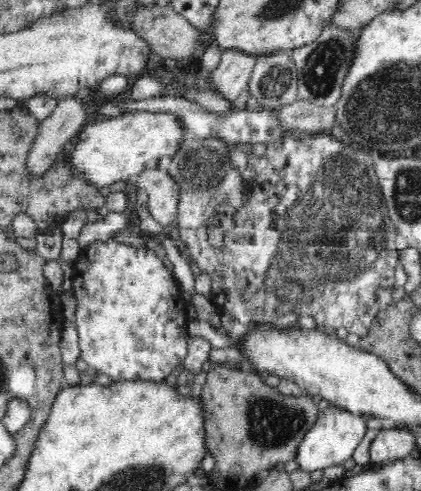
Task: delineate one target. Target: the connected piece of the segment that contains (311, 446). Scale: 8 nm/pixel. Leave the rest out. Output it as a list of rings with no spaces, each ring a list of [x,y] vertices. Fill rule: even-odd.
[[[330,404],[329,408],[319,412],[316,424],[310,432],[304,436],[303,442],[298,446],[296,464],[305,472],[312,473],[316,470],[325,470],[329,466],[336,466],[348,460],[354,454],[354,450],[364,434],[368,430],[365,415],[352,414],[352,411]]]

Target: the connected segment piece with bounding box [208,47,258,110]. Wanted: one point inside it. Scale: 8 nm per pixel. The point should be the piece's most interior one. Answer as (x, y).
(232, 77)

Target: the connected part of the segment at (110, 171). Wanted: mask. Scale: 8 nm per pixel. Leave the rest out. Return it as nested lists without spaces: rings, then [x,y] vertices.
[[[144,109],[126,112],[83,126],[78,134],[78,141],[74,144],[76,150],[72,152],[72,167],[80,173],[80,177],[90,179],[98,189],[102,189],[120,180],[135,178],[156,160],[175,157],[180,144],[189,137],[178,113]]]

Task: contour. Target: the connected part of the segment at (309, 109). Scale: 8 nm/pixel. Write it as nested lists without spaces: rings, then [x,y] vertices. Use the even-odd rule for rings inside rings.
[[[302,99],[280,106],[276,111],[280,113],[282,125],[290,130],[300,130],[306,136],[327,133],[337,123],[334,108],[316,106]]]

